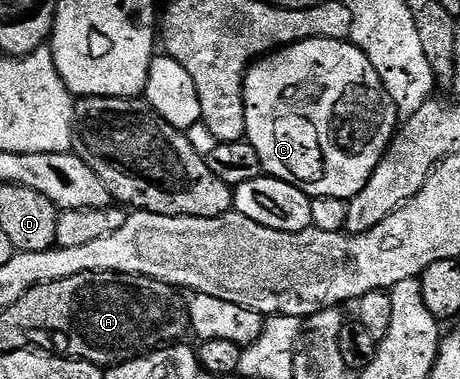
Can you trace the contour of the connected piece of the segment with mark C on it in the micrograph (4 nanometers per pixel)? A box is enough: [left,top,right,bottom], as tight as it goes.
[242,39,400,200]

